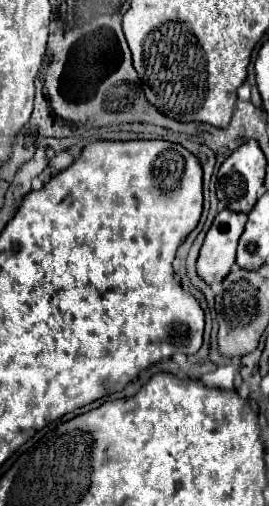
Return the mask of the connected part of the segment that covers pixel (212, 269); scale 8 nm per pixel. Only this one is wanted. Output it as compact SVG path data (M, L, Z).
M223 210L215 216L197 260L197 274L209 286L221 282L229 274L235 262L237 240L243 234L245 222L245 214L237 214L231 210Z

